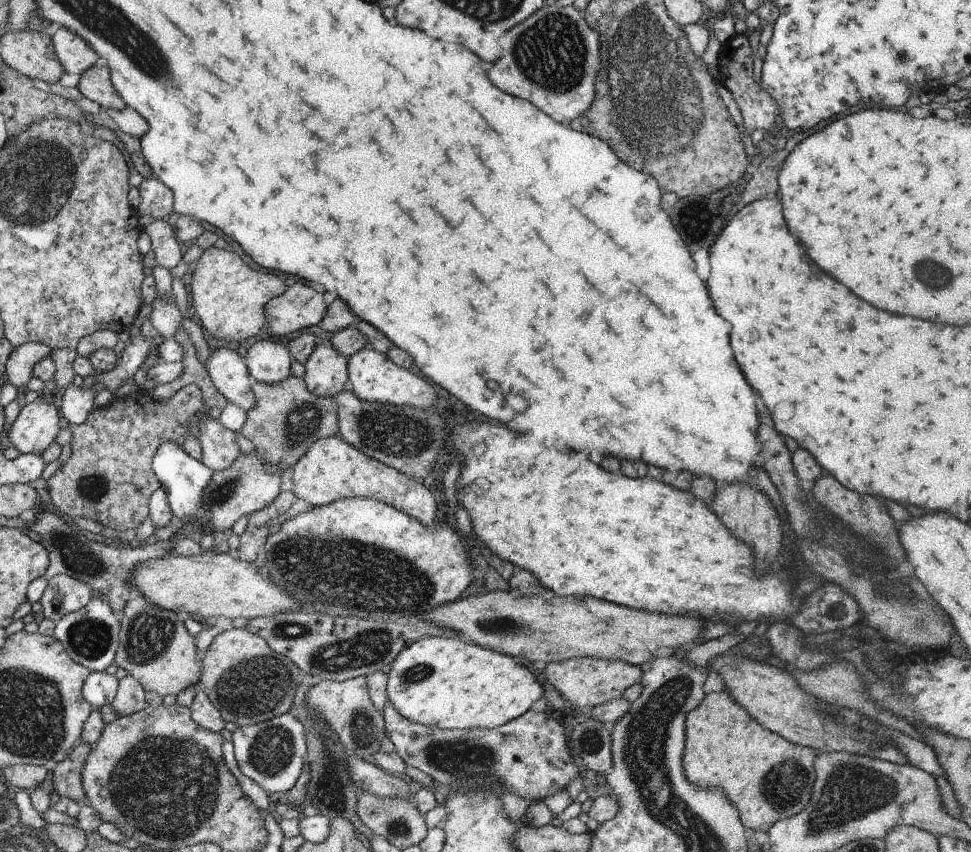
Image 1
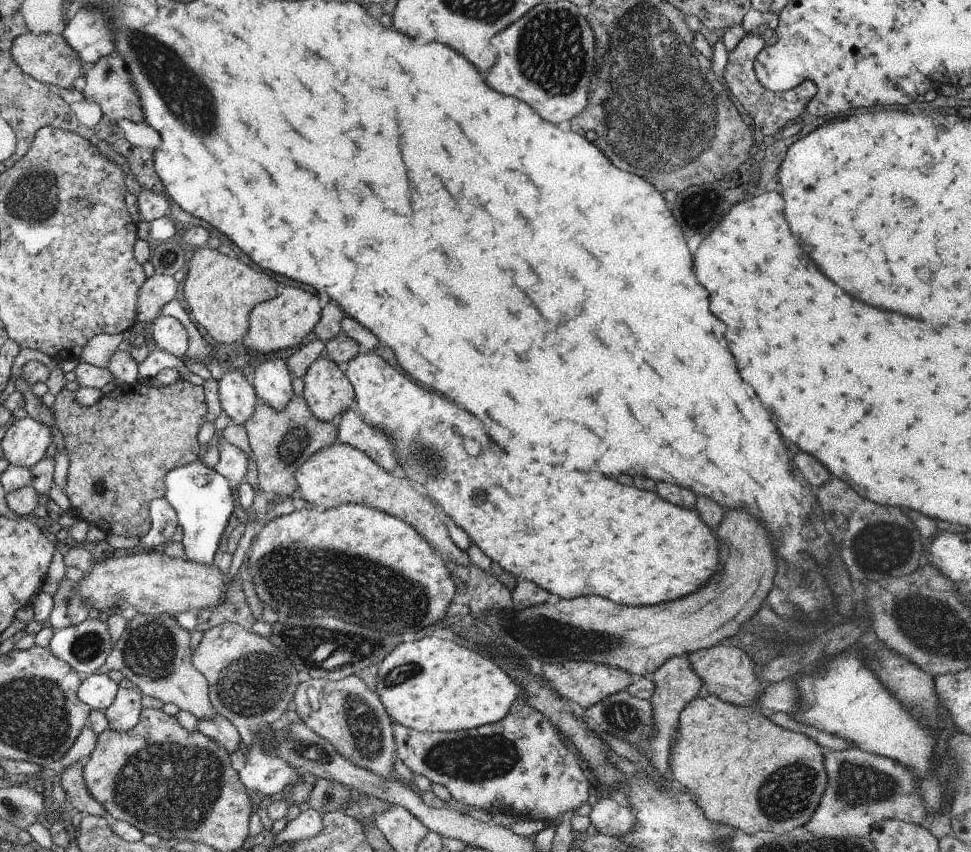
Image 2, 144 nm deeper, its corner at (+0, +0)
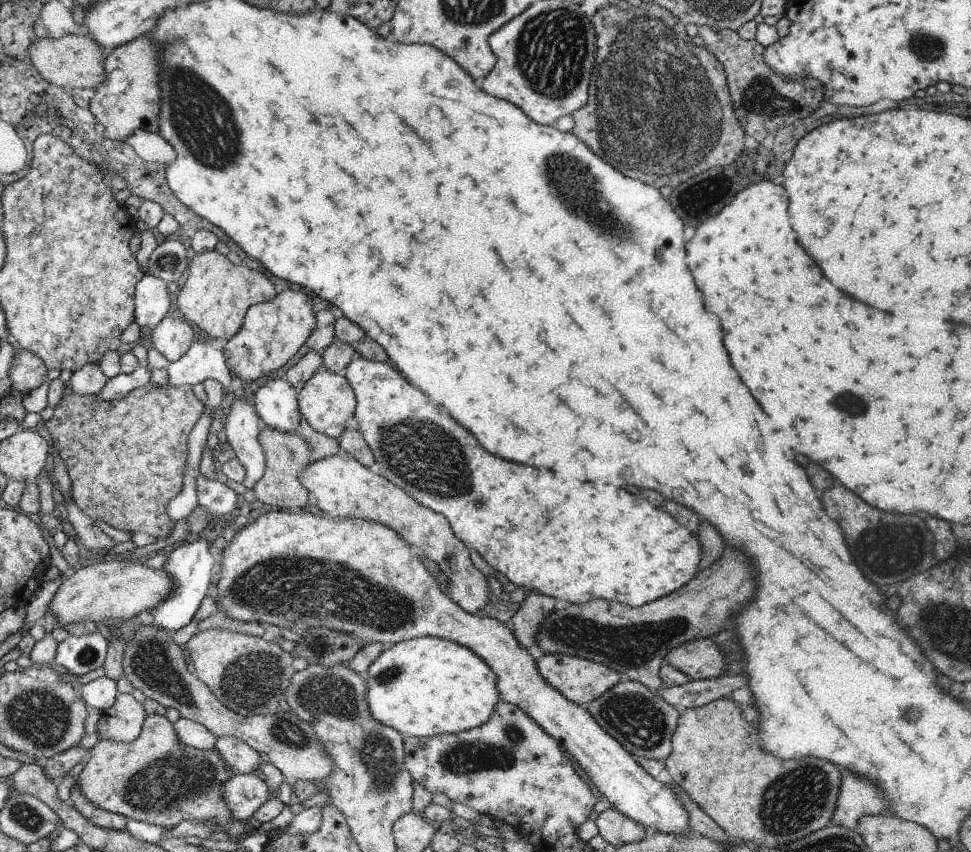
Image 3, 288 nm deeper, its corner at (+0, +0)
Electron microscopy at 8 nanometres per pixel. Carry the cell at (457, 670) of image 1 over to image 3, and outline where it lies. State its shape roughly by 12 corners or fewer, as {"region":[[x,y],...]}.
{"region":[[431,636],[367,668],[377,722],[415,738],[489,722],[497,676]]}

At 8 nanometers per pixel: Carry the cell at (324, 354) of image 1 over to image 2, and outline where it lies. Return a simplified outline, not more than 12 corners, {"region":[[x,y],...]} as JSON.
{"region":[[319,356],[303,398],[319,422],[353,408],[345,372]]}

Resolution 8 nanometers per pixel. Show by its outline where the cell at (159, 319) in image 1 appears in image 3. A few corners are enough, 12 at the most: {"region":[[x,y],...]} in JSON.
{"region":[[165,316],[151,330],[151,344],[169,364],[187,352],[195,332]]}

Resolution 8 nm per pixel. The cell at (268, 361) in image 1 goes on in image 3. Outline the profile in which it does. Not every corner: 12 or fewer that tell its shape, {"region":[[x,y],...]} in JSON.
{"region":[[285,380],[253,392],[261,426],[297,432],[297,390]]}

